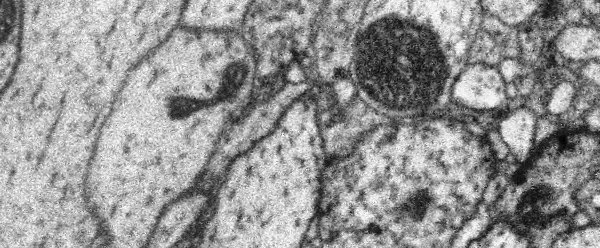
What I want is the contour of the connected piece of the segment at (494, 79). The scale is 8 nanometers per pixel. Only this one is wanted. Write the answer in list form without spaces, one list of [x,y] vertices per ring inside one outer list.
[[[469,64],[453,84],[453,101],[477,112],[506,109],[505,84],[497,65]]]

